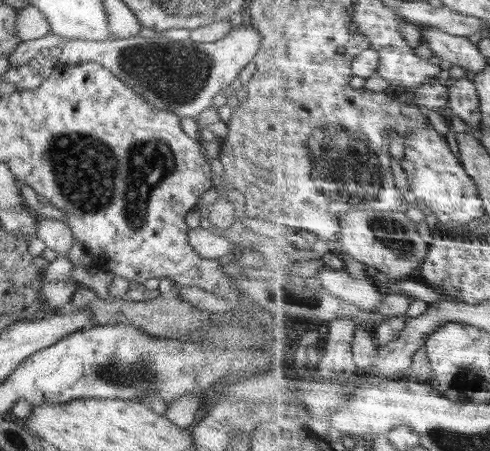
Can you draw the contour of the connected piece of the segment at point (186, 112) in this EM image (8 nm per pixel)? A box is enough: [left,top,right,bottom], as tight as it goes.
[58,23,261,118]

